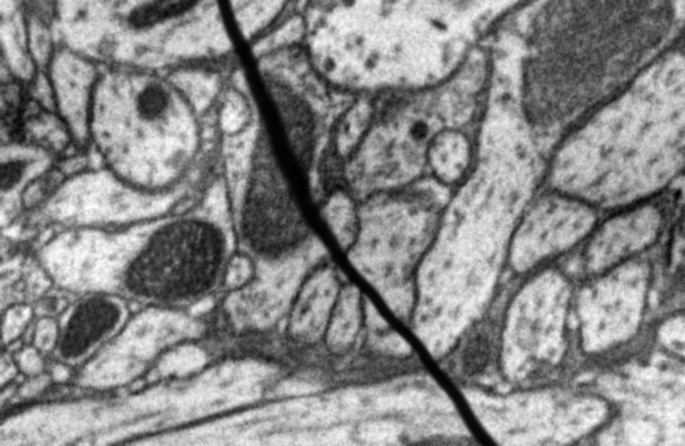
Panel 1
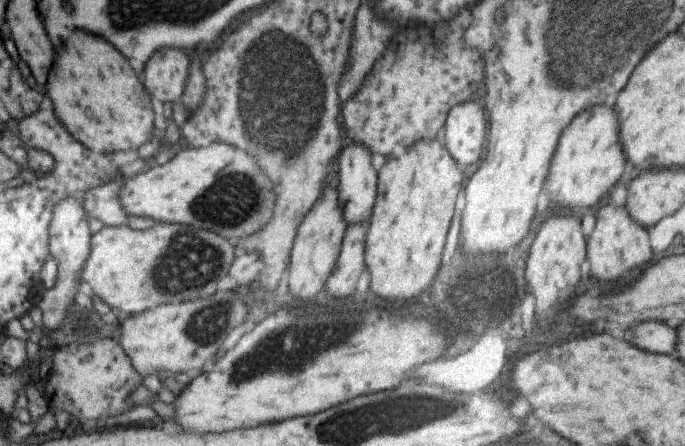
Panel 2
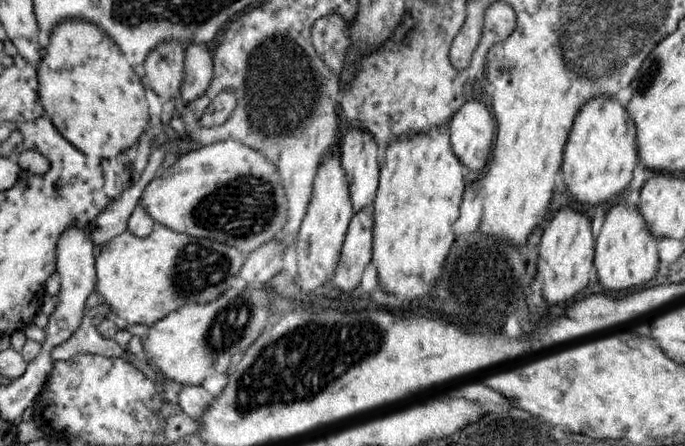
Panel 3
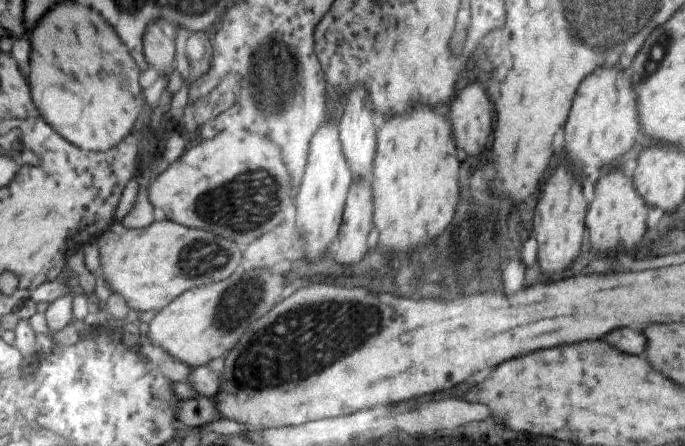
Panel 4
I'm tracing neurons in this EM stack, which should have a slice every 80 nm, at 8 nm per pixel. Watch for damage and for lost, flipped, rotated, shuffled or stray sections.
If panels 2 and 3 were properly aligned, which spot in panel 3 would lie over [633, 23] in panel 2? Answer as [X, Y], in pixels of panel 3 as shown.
[635, 28]

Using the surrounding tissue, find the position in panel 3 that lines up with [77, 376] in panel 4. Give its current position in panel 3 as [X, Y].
[82, 387]

